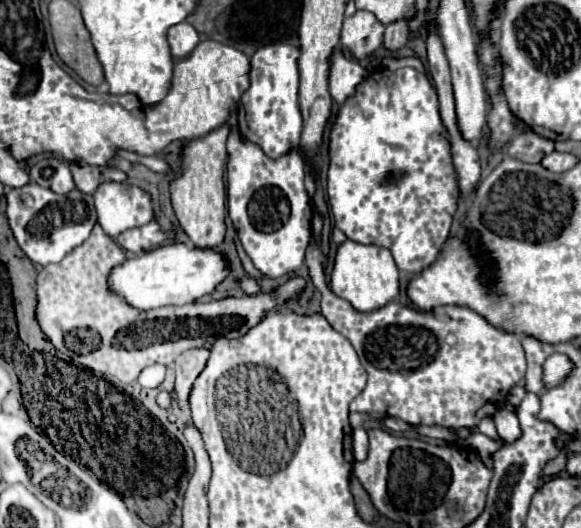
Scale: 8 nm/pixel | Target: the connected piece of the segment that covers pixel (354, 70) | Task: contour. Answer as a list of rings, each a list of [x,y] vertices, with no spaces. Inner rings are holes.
[[[335,47],[329,57],[329,93],[337,103],[343,103],[349,95],[353,95],[357,83],[367,77],[367,71],[353,59],[345,57],[345,53]]]

